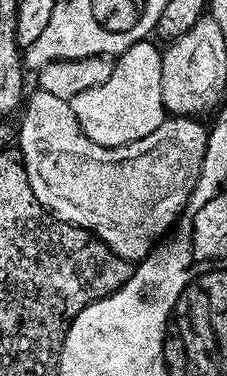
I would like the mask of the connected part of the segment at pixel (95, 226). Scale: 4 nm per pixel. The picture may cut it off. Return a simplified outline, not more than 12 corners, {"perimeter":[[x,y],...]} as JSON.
{"perimeter":[[70,101],[23,108],[35,198],[146,260],[201,181],[210,129],[104,148]]}

